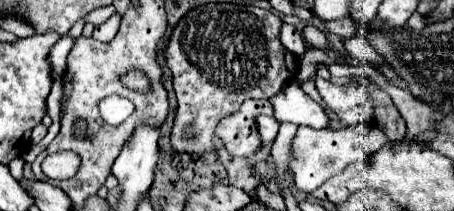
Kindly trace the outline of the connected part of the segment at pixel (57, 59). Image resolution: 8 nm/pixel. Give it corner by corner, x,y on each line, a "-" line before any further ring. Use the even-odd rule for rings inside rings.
63,36
63,38
53,46
53,50
49,52
49,62
53,64
53,80
57,80
57,78
61,76
61,72
65,70
65,66
67,66
65,58
67,58
71,46
73,46
73,38

